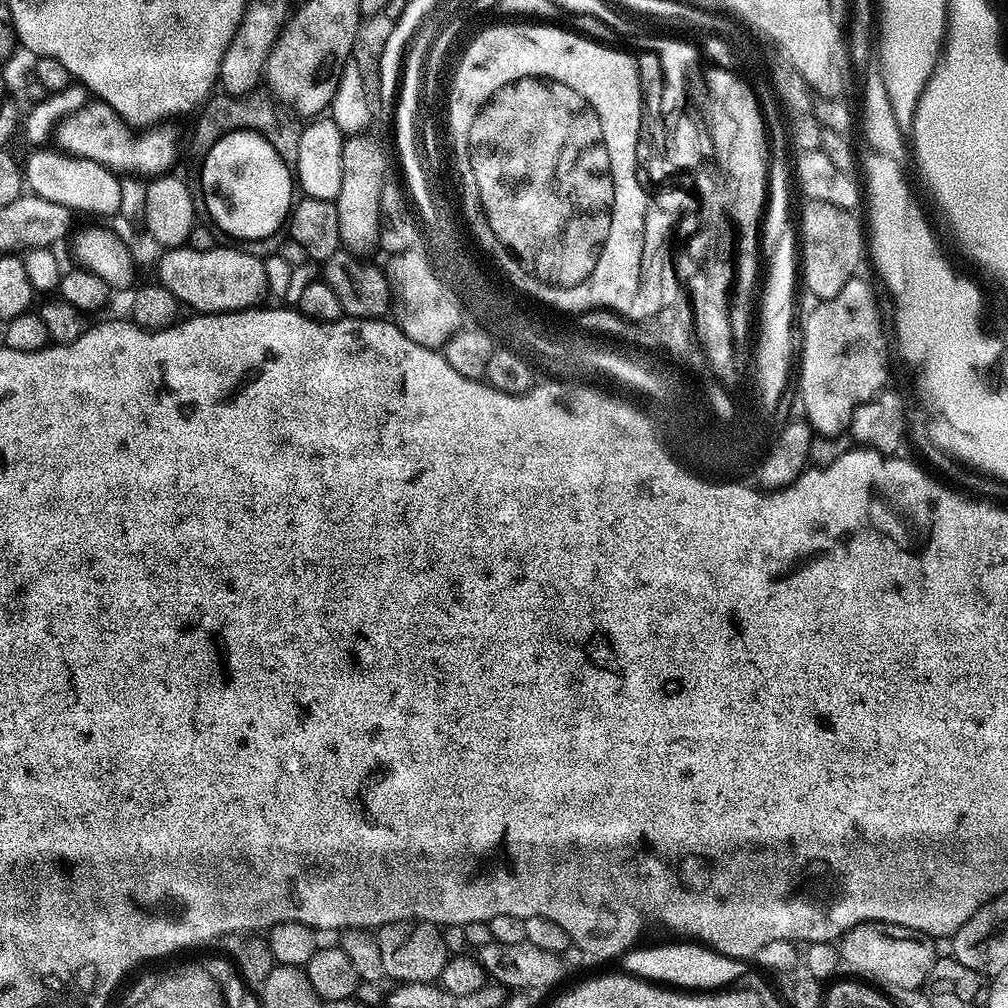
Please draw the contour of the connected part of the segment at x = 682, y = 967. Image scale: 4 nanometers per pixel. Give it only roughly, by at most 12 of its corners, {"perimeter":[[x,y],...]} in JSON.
{"perimeter":[[696,942],[633,947],[630,972],[727,989],[745,961]]}

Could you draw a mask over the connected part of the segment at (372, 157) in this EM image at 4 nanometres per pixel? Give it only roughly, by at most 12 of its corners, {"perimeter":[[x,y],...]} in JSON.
{"perimeter":[[371,135],[342,146],[340,243],[361,257],[380,243],[388,160]]}

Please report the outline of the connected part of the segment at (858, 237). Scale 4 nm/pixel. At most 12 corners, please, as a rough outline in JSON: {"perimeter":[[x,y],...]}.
{"perimeter":[[808,200],[800,220],[805,289],[836,297],[862,256],[853,211]]}

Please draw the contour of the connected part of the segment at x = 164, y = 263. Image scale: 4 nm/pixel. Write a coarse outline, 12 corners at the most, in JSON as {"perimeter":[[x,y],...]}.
{"perimeter":[[243,247],[161,251],[156,272],[196,314],[245,312],[268,292]]}

